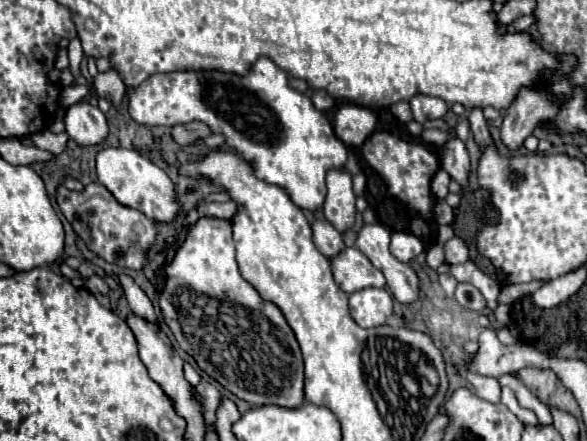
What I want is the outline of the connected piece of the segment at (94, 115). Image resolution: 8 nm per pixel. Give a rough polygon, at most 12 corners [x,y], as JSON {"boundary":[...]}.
{"boundary":[[77,101],[65,111],[65,131],[77,145],[107,137],[99,107]]}

